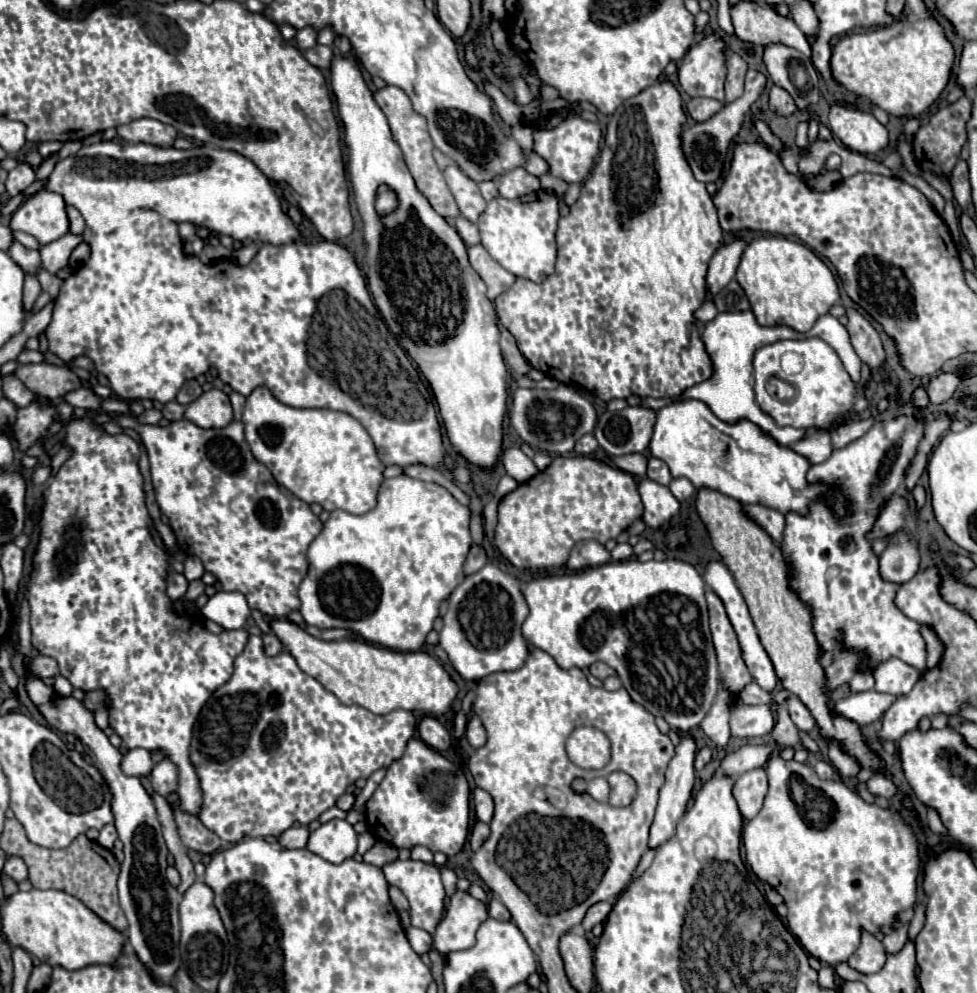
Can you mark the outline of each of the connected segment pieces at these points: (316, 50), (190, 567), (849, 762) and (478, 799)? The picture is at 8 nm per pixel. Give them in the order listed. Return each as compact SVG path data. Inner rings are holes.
M317 44L317 46L313 46L305 52L305 58L317 68L329 68L331 62L333 62L333 56L335 56L333 48L331 46L321 46L321 44Z
M187 556L187 560L183 562L185 564L185 570L183 570L183 576L191 582L191 580L197 580L197 578L201 578L203 576L203 564L201 564L201 560L197 558L197 556Z
M829 742L829 760L833 762L833 766L839 770L839 774L843 778L853 778L857 776L857 772L861 770L859 764L855 762L855 758L849 758L837 742Z
M475 788L473 790L473 806L475 806L475 814L481 822L491 822L493 818L493 798L481 790L481 788Z

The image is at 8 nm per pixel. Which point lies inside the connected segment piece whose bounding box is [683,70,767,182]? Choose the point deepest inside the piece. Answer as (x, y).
(706, 143)

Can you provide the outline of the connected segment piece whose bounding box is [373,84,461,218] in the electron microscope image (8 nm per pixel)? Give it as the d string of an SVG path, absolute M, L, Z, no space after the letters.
M383 86L379 90L373 92L373 98L375 102L379 104L379 108L383 110L383 114L387 116L387 122L389 122L389 128L391 128L391 134L393 134L393 140L399 144L401 152L403 152L403 158L405 158L405 164L415 180L415 186L417 190L429 200L429 204L433 206L433 210L443 216L443 218L457 218L461 212L459 212L459 206L443 178L443 172L437 168L435 160L433 160L433 142L429 138L429 132L427 132L427 122L421 114L417 114L411 106L411 100L409 96L397 88L397 86Z

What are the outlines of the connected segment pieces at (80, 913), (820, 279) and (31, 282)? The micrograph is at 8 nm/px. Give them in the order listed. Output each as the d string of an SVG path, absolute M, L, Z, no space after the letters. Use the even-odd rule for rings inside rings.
M29 890L17 892L3 900L1 906L3 932L13 946L25 946L33 956L49 966L61 966L65 970L79 970L91 964L115 966L121 956L127 936L103 922L81 900L59 890Z
M779 236L755 238L745 248L735 278L741 284L741 288L745 290L747 298L751 302L751 310L761 326L789 326L797 332L807 332L817 322L819 316L827 314L829 308L839 302L839 286L837 286L831 270L825 266L825 262L821 258L817 258L807 246L787 240L787 238L779 238Z
M31 274L25 276L25 288L23 288L23 308L25 312L31 312L37 296L41 294L41 286L39 286L39 280Z

